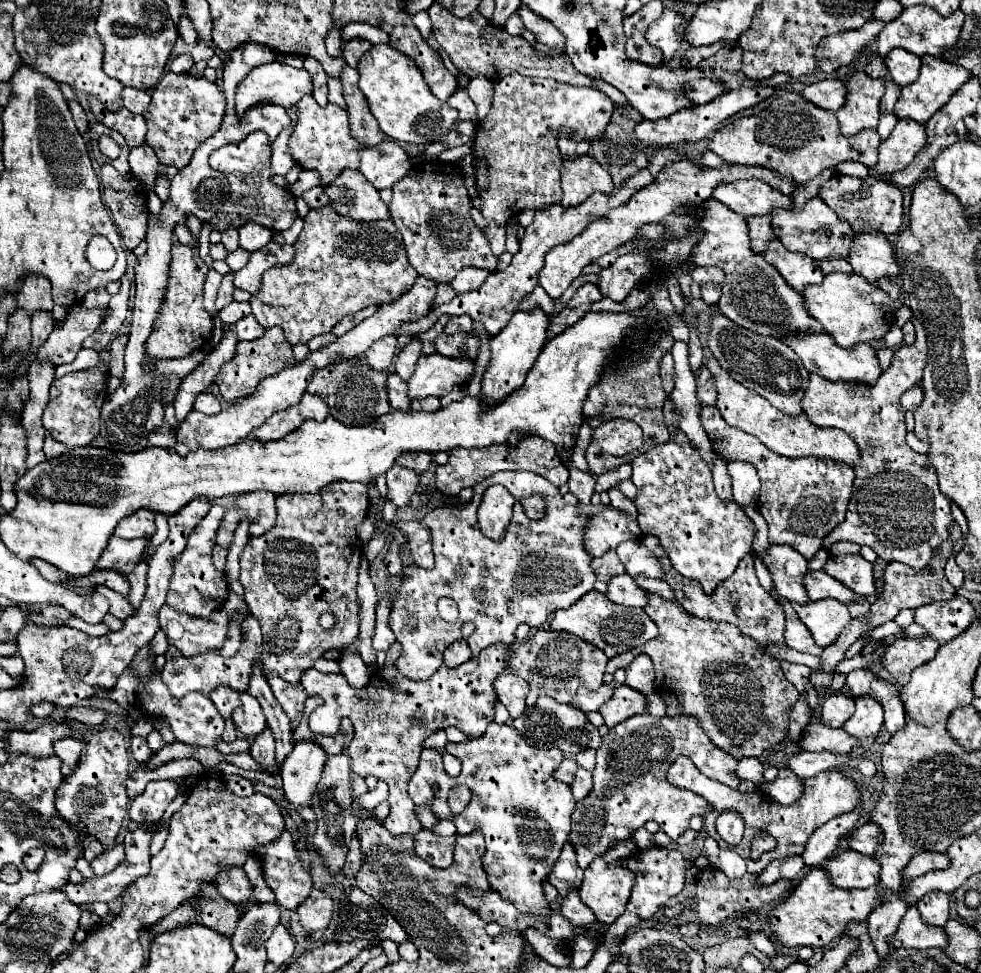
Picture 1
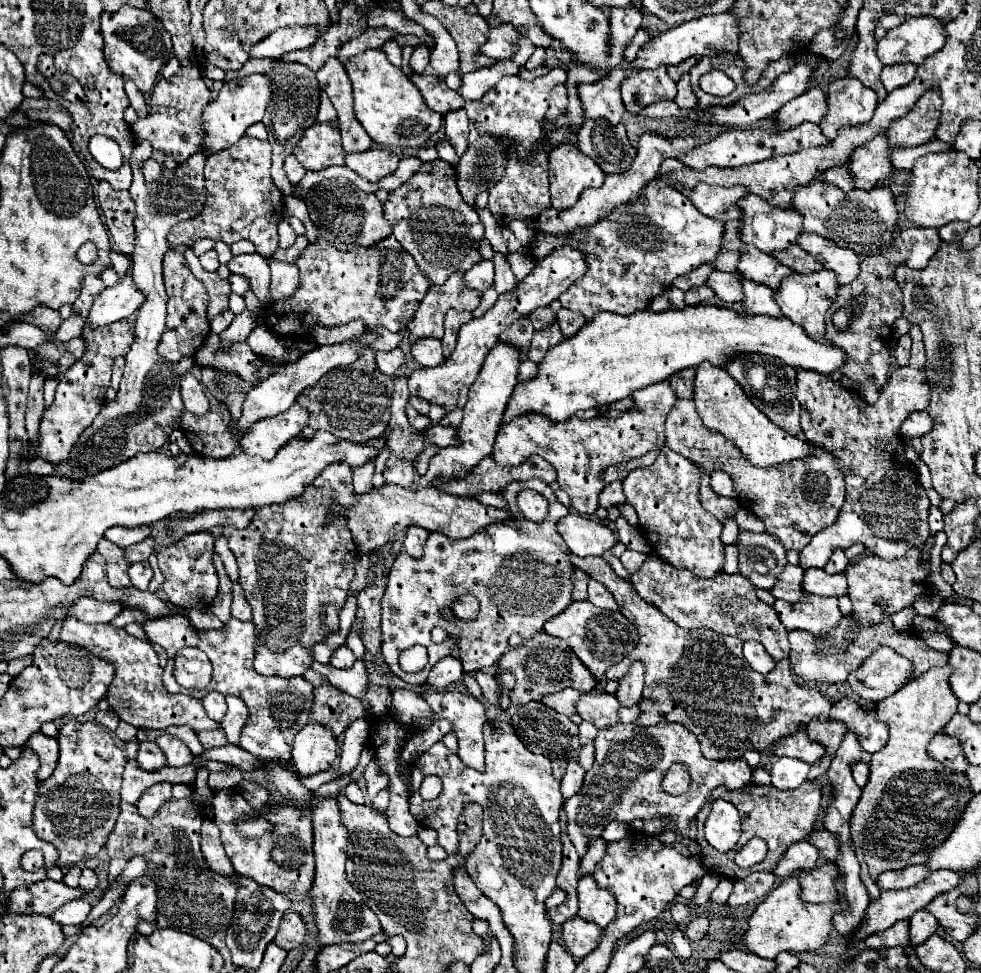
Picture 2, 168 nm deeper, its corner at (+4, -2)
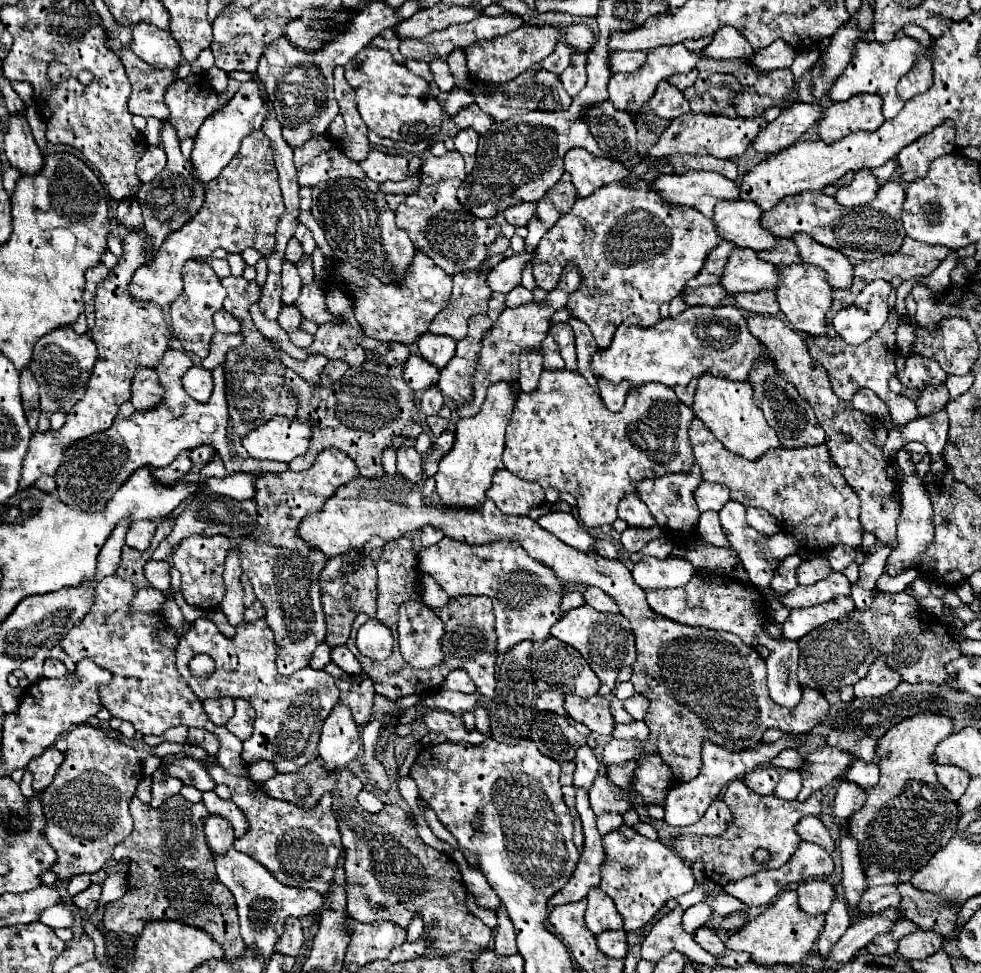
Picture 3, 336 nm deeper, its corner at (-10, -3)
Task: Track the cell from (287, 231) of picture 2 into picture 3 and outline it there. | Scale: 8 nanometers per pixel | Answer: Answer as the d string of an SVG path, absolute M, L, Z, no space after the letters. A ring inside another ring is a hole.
M292 238L288 242L288 248L286 248L286 260L296 264L300 258L302 258L302 246L300 246L300 242L296 238Z

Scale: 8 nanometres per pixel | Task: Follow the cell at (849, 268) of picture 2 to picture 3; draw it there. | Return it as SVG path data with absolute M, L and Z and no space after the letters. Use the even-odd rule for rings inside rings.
M794 234L792 236L796 248L798 248L798 256L802 258L802 262L818 266L826 272L826 280L832 288L848 288L852 284L852 264L848 262L848 258L834 250L834 248L826 248L822 244L818 244L816 240L812 240L806 234Z

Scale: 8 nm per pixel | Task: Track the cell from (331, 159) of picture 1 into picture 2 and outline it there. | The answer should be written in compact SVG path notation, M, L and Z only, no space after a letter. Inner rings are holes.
M316 121L306 129L300 143L294 147L294 157L304 169L326 169L330 165L344 165L344 149L340 149L340 129L332 123Z

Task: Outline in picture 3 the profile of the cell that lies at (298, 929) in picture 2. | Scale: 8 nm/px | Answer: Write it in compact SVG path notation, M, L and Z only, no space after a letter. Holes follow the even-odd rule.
M286 918L286 930L280 936L276 944L276 952L284 956L298 956L298 950L304 944L304 934L302 934L302 924L298 918Z

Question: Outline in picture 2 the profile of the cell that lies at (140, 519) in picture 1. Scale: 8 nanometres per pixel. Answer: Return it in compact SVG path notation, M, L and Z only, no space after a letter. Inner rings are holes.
M112 527L112 529L106 531L104 537L124 549L128 545L140 543L146 537L150 537L150 527L134 527L134 529L130 529L130 527Z

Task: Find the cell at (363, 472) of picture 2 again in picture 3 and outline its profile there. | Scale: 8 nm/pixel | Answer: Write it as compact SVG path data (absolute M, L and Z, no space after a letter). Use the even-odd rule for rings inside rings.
M364 336L360 344L362 348L378 354L382 364L364 362L358 368L350 368L338 382L328 388L314 388L298 378L293 370L286 368L284 382L300 400L296 418L306 420L312 426L308 452L300 458L294 458L290 462L290 470L306 470L314 464L322 450L338 448L356 462L362 476L380 478L384 472L380 462L382 450L392 444L392 438L396 434L410 434L416 438L422 432L422 426L418 426L422 420L414 402L414 390L410 390L402 378L402 368L410 356L410 348L400 342L380 342L368 336Z

